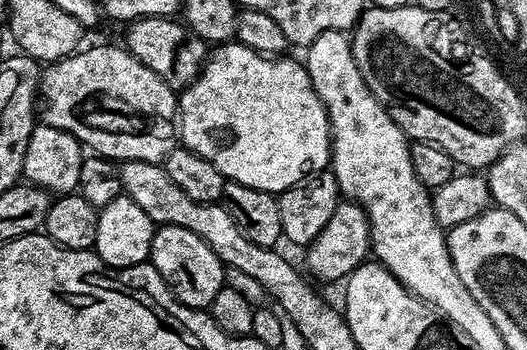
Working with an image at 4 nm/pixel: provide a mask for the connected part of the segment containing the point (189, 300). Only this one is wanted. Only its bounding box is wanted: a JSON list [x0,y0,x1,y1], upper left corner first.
[148,225,226,309]

